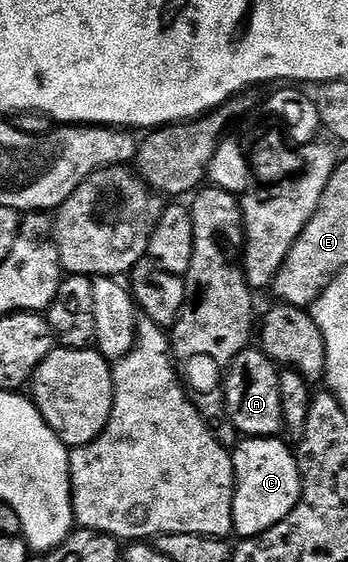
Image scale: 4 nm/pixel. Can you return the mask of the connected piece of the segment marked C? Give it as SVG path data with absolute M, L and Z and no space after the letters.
M244 437L237 442L231 452L234 473L236 474L236 492L234 493L234 517L232 525L235 534L241 540L253 539L278 525L300 504L300 495L304 492L304 476L300 469L297 452L292 451L280 437Z

